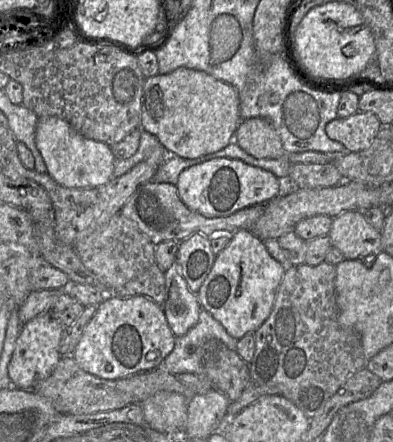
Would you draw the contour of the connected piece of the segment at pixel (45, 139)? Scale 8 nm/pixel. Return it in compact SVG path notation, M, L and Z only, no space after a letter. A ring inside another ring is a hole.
M39 117L35 143L45 161L46 172L62 186L70 188L97 187L115 178L113 170L116 158L111 147L104 142L81 135L62 118Z

